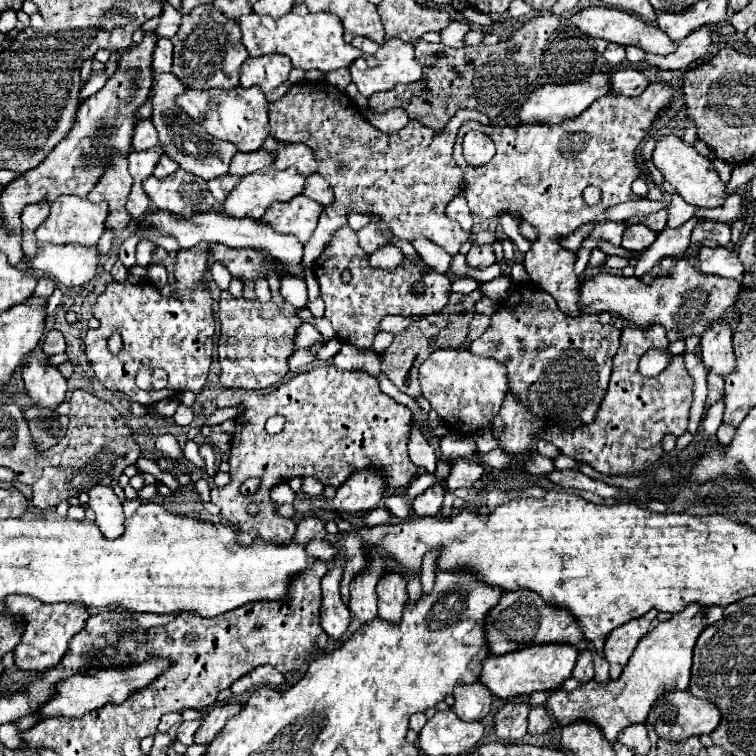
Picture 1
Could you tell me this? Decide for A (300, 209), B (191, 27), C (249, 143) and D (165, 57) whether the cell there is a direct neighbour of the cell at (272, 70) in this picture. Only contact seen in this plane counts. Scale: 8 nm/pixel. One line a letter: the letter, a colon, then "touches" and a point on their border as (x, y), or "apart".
A: apart
B: touches (240, 69)
C: touches (255, 86)
D: apart

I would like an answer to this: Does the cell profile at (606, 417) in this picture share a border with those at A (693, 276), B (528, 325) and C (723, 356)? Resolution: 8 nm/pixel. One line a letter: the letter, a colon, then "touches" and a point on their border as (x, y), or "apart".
A: touches (652, 325)
B: touches (602, 398)
C: apart

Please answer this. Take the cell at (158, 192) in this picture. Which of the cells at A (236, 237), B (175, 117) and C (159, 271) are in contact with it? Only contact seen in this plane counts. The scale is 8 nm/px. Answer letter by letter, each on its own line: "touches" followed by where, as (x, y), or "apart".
A: touches (184, 216)
B: touches (192, 173)
C: apart

